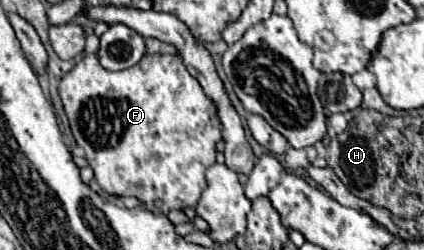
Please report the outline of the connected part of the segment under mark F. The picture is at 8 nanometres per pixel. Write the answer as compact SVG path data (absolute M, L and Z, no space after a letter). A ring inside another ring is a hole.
M84 55L82 61L70 73L66 73L62 77L58 91L60 91L60 99L62 99L62 105L64 105L66 117L70 121L72 135L74 135L76 143L84 149L86 159L88 159L88 163L94 171L94 179L98 181L98 185L106 193L120 195L120 197L132 197L134 195L146 211L152 211L152 213L158 213L158 215L166 215L172 209L194 207L200 201L200 195L206 189L204 173L216 161L214 157L216 157L216 143L220 141L220 121L216 119L216 107L212 107L212 101L204 95L200 83L196 83L196 79L192 79L192 75L186 71L186 67L184 67L184 63L178 55L144 55L144 59L140 63L136 63L136 67L130 67L130 69L124 69L124 71L108 71L100 65L96 55ZM154 199L160 199L162 207L154 207Z

